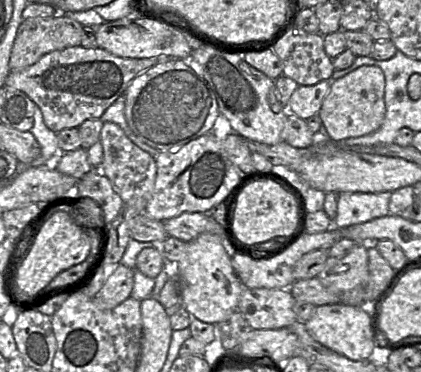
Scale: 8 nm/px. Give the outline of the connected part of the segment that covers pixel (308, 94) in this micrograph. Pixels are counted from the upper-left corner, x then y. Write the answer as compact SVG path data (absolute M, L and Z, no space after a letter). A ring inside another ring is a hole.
M323 80L314 85L299 85L287 104L288 111L306 120L318 114L327 95L331 81Z

